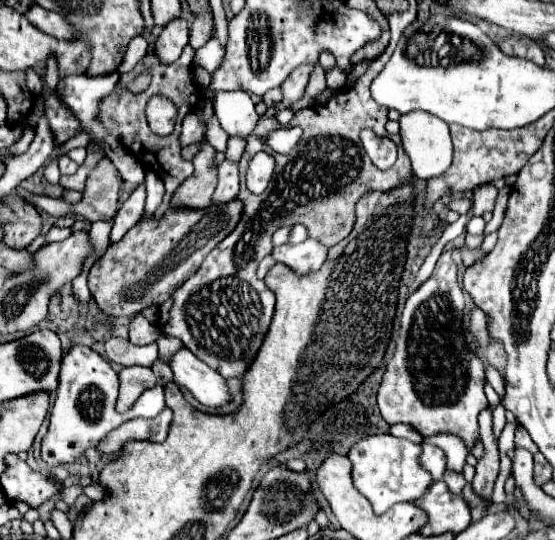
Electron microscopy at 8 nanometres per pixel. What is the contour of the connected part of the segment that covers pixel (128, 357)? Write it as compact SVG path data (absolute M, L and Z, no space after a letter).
M109 338L105 342L105 352L111 362L117 362L121 366L131 366L131 364L143 364L151 366L157 360L157 344L149 346L135 346L127 338Z

